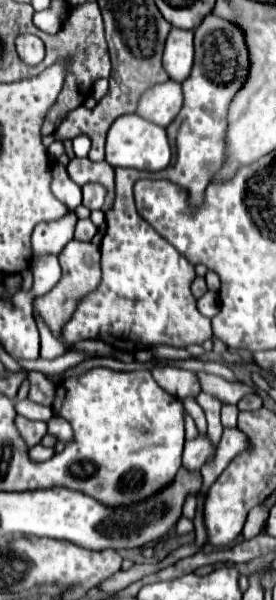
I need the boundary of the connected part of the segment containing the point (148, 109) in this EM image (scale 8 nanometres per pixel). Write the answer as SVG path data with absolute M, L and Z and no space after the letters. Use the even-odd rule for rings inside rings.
M166 81L146 89L138 101L136 113L146 121L168 127L182 107L182 89L176 81Z

